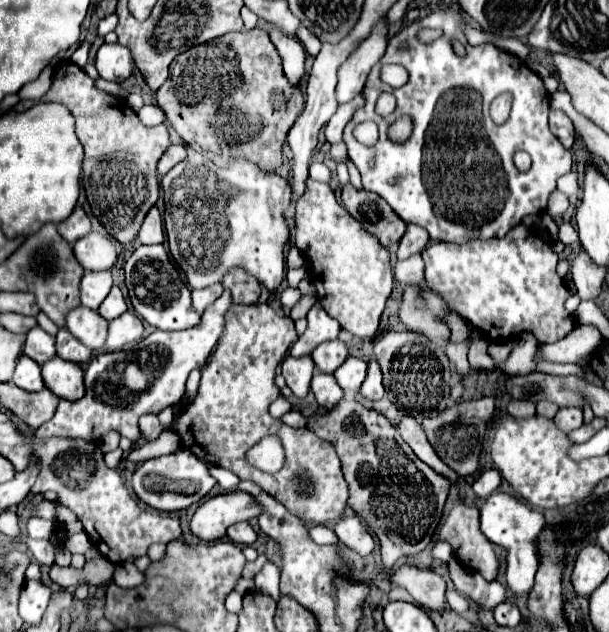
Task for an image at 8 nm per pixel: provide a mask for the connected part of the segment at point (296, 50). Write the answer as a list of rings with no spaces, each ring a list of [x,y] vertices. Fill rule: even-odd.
[[[272,29],[270,39],[282,55],[286,77],[292,83],[300,83],[304,77],[304,61],[306,61],[306,53],[304,53],[302,43],[296,37],[282,33],[280,29]]]

